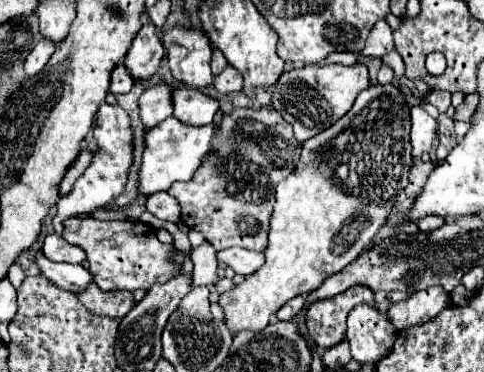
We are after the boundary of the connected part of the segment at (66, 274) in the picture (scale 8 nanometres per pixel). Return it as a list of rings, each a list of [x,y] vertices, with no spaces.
[[[41,253],[37,255],[37,265],[41,269],[41,275],[45,275],[51,283],[55,283],[59,289],[69,293],[83,293],[89,283],[93,281],[93,275],[83,265],[71,265],[71,263],[53,263]]]

